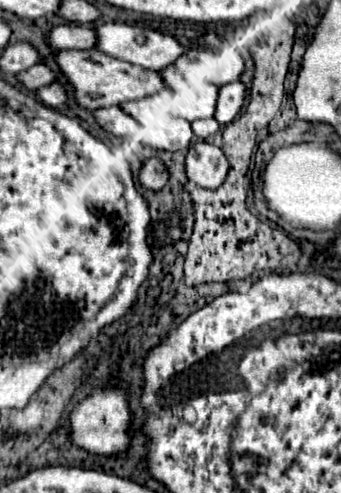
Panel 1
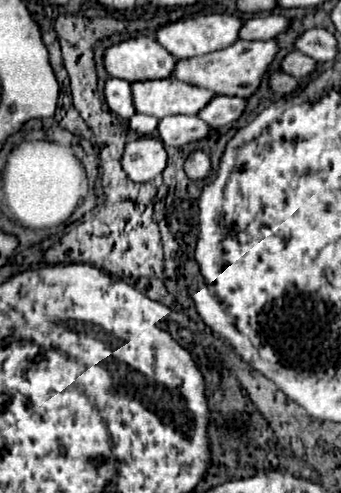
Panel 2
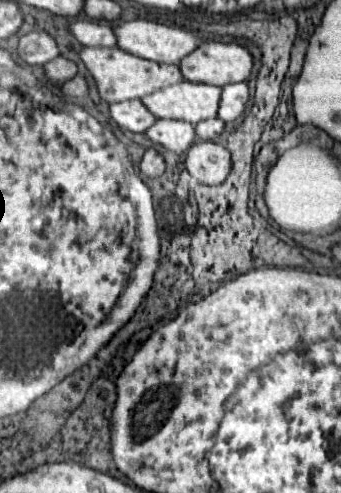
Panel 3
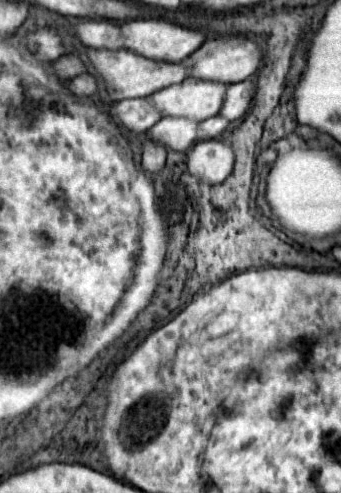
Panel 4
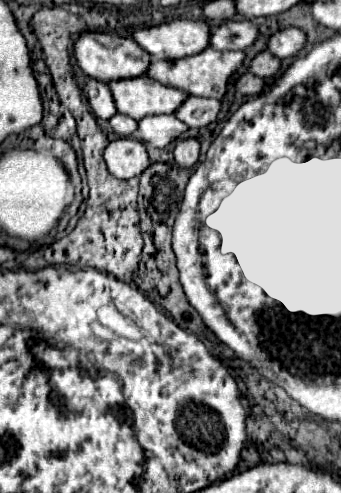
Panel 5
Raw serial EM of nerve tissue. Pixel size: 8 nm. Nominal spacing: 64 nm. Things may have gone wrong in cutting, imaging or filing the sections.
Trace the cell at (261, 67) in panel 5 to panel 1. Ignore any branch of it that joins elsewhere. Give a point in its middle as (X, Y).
(40, 76)

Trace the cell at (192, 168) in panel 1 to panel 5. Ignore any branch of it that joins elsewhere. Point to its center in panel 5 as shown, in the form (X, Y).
(125, 158)

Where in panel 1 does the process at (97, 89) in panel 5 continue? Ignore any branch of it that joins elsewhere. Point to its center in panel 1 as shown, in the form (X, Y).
(230, 100)

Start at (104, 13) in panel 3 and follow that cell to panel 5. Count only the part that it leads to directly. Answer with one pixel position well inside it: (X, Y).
(221, 10)

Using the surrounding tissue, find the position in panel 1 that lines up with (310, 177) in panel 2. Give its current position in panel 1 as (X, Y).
(34, 187)

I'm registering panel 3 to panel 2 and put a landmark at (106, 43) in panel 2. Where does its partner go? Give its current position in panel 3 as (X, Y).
(242, 49)

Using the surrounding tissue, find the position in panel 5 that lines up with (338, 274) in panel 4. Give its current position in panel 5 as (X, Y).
(2, 274)

